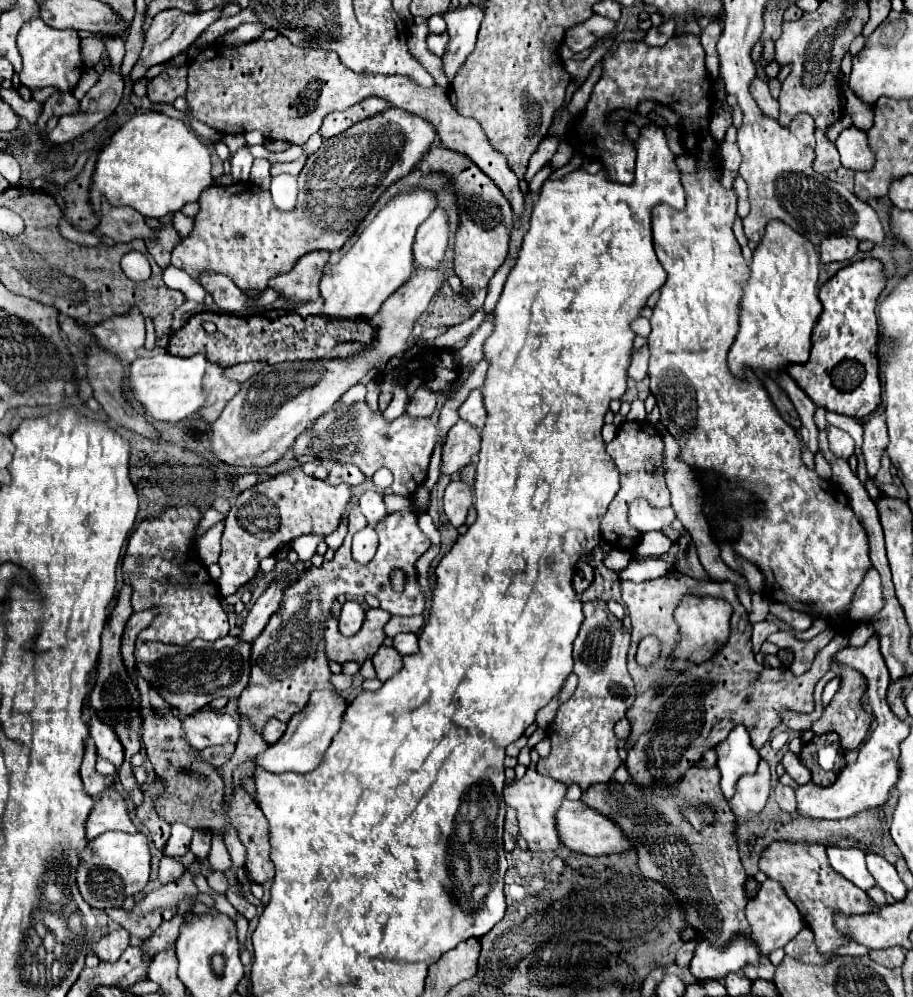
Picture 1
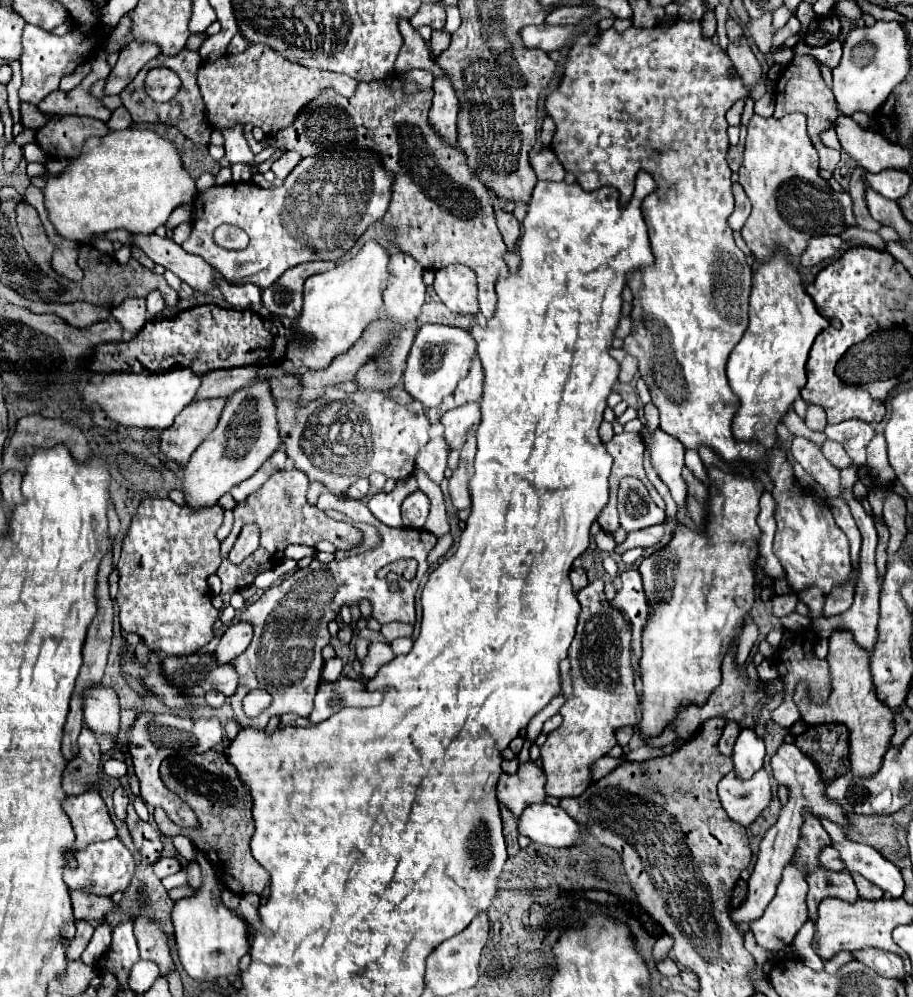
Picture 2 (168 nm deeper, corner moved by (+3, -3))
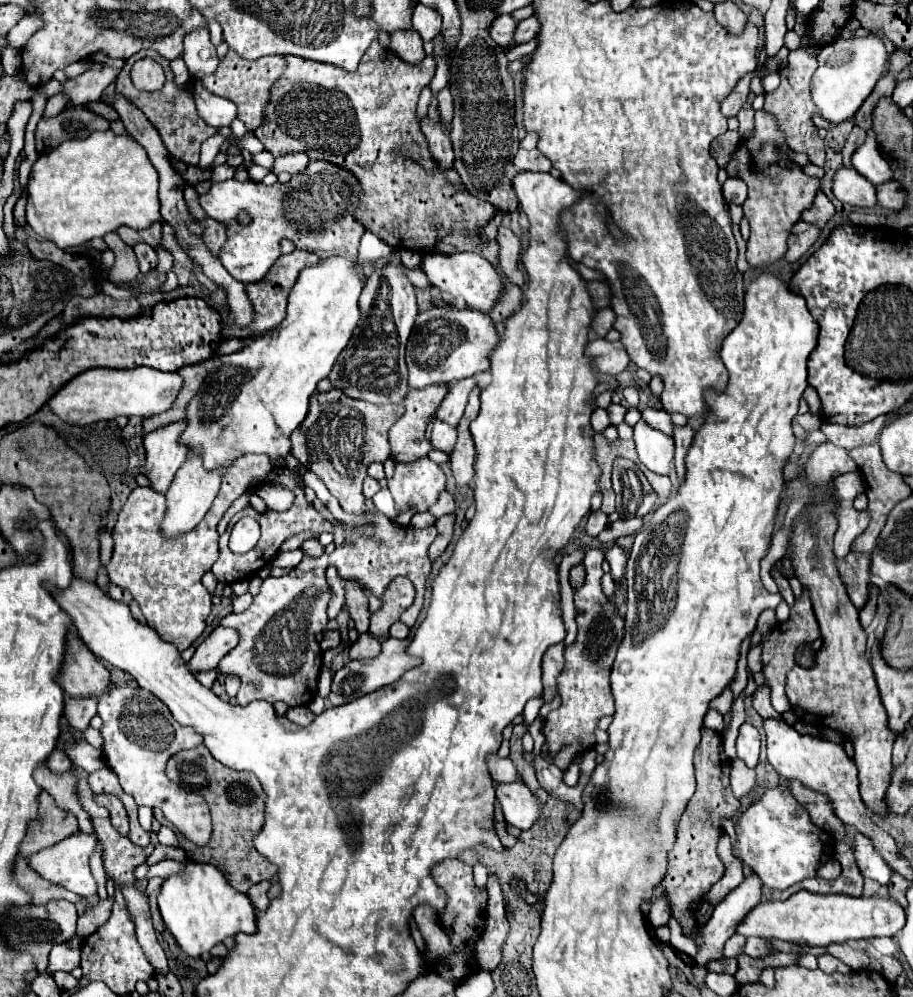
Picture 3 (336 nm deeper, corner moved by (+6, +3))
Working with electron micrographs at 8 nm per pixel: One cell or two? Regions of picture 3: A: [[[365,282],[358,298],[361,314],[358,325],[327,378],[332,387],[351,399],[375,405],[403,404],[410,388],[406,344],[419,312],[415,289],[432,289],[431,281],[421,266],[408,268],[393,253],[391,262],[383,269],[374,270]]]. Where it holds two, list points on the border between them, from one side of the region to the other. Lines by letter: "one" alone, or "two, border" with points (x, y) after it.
A: two, border (401, 264), (402, 272), (415, 288)

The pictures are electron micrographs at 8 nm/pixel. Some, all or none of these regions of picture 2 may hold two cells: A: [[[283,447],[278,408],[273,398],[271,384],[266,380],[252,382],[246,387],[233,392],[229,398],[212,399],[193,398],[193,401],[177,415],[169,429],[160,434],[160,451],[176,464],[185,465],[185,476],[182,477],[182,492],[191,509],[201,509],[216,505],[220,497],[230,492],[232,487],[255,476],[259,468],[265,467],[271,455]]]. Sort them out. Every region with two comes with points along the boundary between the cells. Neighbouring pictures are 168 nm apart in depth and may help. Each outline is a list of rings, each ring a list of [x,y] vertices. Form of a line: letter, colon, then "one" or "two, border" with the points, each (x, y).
A: two, border (228, 398), (215, 426), (184, 464)

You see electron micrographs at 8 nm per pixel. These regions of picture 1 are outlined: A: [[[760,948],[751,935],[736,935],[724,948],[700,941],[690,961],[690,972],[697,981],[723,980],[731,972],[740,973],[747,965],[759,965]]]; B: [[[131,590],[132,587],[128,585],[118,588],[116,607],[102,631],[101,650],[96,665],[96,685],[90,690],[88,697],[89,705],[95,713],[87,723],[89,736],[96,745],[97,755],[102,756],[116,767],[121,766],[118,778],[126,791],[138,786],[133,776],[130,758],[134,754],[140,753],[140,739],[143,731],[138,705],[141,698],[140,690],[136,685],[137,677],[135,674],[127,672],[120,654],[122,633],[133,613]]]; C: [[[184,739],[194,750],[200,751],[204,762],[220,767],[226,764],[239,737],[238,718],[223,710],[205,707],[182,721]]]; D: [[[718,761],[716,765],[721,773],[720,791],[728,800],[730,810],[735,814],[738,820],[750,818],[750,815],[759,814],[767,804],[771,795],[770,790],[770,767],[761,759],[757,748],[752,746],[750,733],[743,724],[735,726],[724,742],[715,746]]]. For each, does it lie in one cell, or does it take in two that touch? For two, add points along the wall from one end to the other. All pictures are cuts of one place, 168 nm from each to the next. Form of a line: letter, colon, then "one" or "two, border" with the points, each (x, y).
A: one
B: two, border (96, 712), (118, 736), (124, 753), (121, 765)
C: two, border (235, 743), (226, 742), (213, 746), (209, 745), (200, 751)
D: two, border (761, 759), (753, 772), (742, 775), (735, 782), (735, 791), (728, 800)

